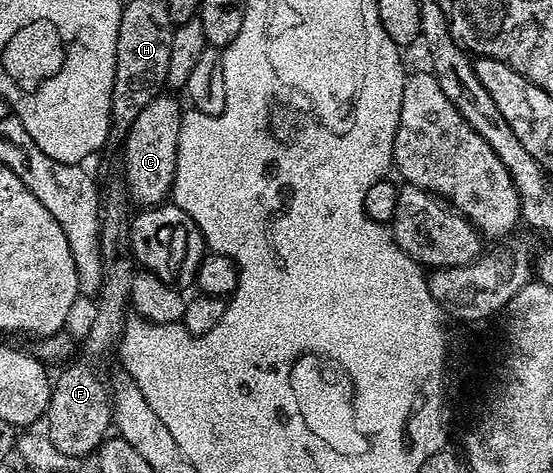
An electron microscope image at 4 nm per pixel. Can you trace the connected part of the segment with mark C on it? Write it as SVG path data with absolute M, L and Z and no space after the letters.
M159 95L151 99L140 115L130 125L124 144L126 151L126 191L138 207L153 207L163 204L171 196L178 158L178 132L184 106L174 97Z

